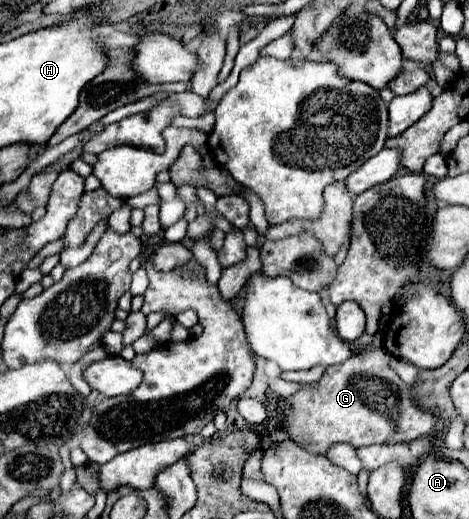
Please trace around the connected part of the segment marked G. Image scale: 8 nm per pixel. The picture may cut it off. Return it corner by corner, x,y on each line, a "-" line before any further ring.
376,348
372,352
358,352
344,364
328,366
328,370
316,382
314,388
304,386
288,400
282,400
282,406
286,406
286,428
292,440
314,454
326,455
330,445
336,442
348,442
357,447
357,444
410,442
414,438
428,434
434,428
436,418
430,412
424,412
422,408
416,408
412,404
412,394
408,392
410,386
404,384
400,376
388,366
390,358
392,356
388,356
384,348

